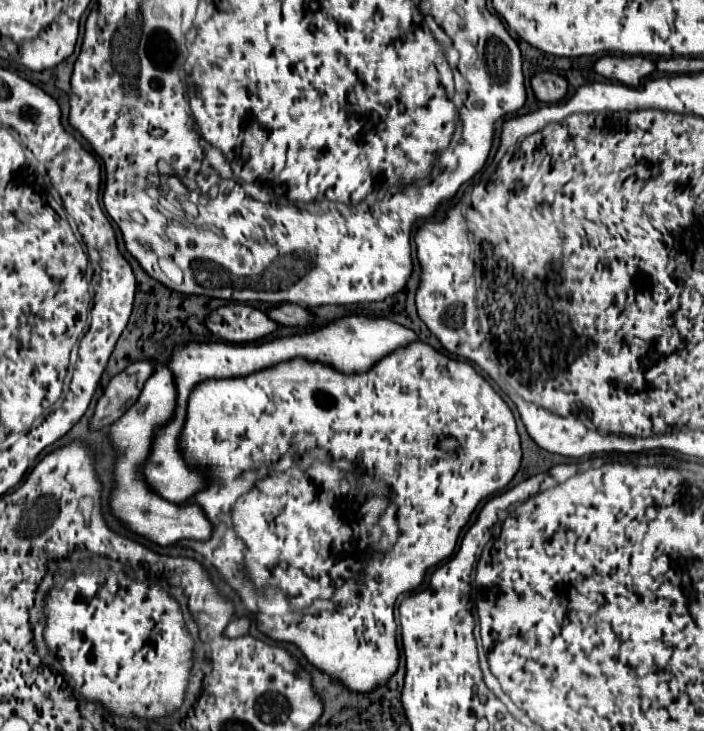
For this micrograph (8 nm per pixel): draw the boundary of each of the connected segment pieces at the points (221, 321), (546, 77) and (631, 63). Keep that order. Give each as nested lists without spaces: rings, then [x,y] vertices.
[[[229,302],[215,308],[205,318],[205,326],[211,334],[233,344],[253,342],[277,330],[277,324],[269,320],[265,312],[241,302]]]
[[[537,72],[531,78],[531,88],[533,88],[533,94],[537,100],[553,104],[553,102],[559,102],[565,98],[567,80],[553,72]]]
[[[603,56],[593,64],[593,68],[597,74],[601,74],[609,80],[617,80],[617,82],[627,84],[627,86],[639,86],[643,78],[647,78],[649,74],[655,72],[655,62],[651,58],[645,58],[645,56]]]

